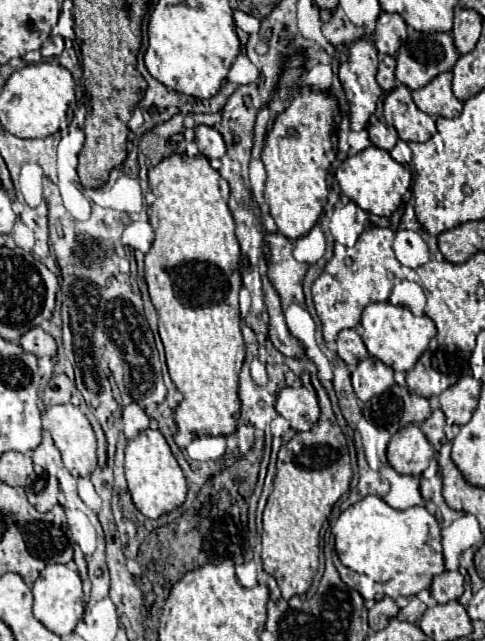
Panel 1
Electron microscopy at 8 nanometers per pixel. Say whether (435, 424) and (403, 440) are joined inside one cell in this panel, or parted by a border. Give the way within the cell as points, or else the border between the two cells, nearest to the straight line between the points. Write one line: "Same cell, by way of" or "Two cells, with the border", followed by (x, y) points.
Two cells, with the border (419, 424), (420, 429), (424, 432), (424, 435), (426, 435), (431, 445), (433, 445), (433, 449), (437, 454)

